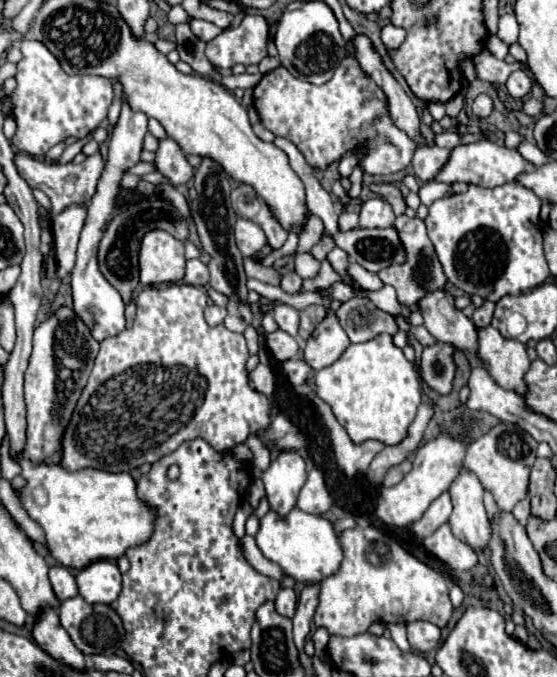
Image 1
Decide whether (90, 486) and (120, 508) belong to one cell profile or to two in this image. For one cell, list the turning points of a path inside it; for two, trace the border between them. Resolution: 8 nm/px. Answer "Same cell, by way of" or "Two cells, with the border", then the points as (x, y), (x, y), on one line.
Same cell, by way of (97, 509)

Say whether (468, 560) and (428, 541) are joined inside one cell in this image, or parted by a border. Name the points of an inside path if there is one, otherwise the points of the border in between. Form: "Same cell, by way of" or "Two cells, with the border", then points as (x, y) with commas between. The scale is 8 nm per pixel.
Same cell, by way of (440, 541)

